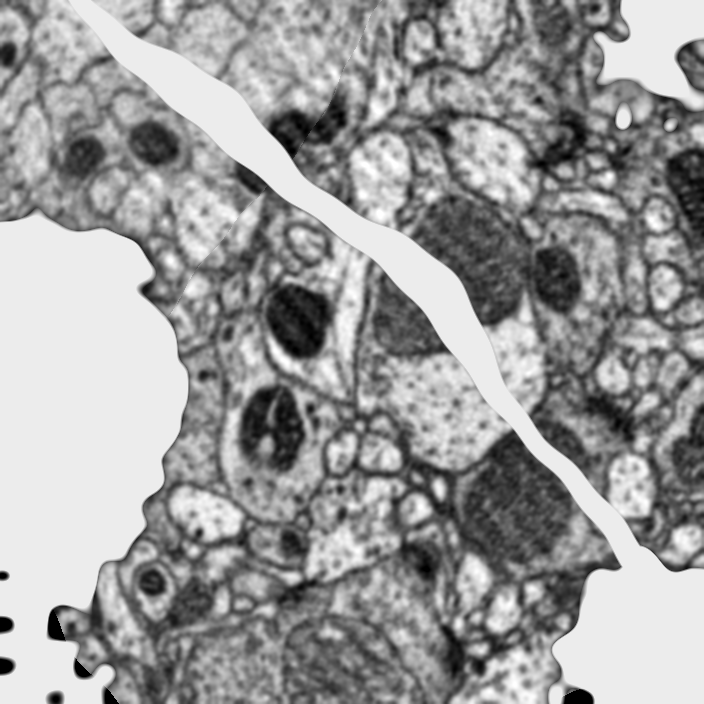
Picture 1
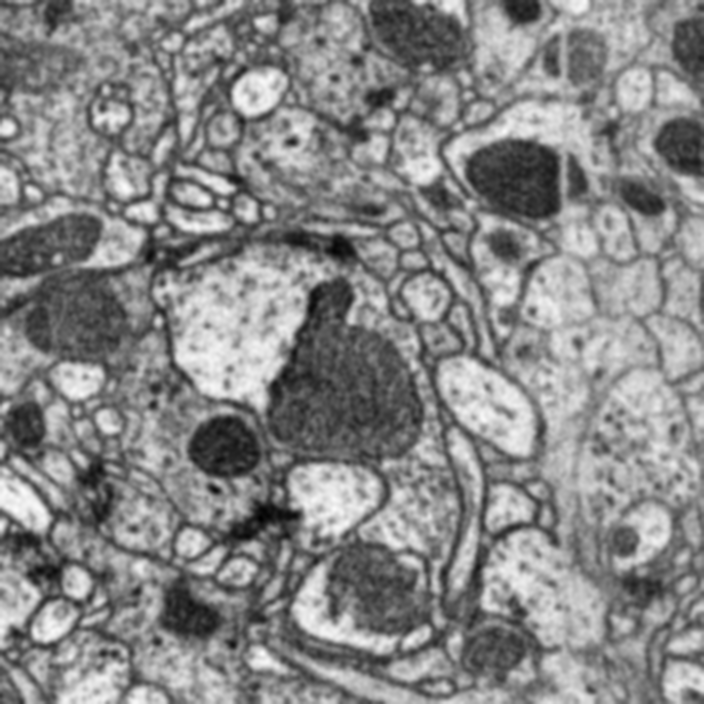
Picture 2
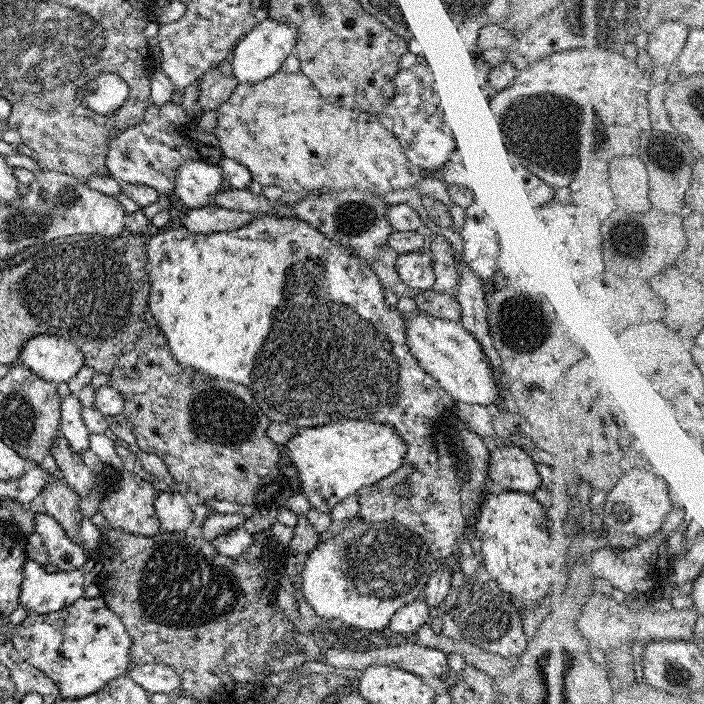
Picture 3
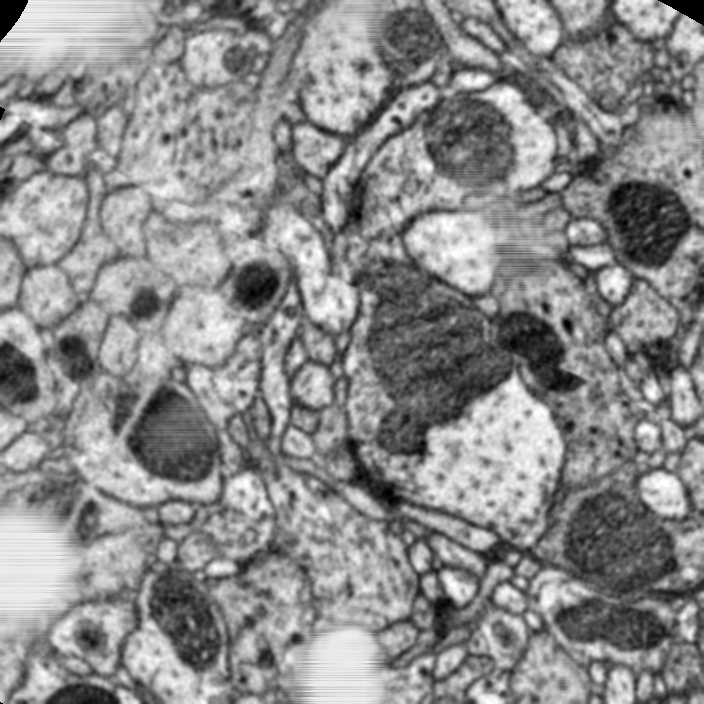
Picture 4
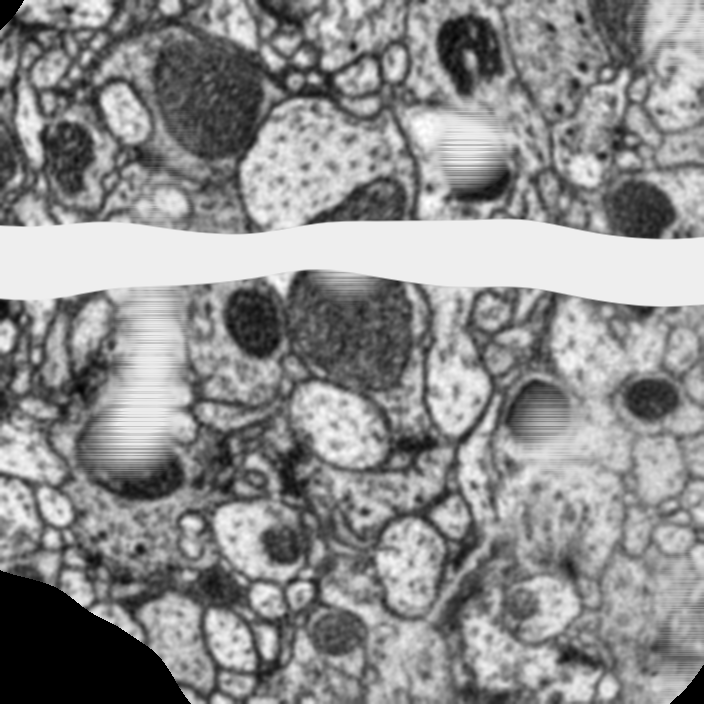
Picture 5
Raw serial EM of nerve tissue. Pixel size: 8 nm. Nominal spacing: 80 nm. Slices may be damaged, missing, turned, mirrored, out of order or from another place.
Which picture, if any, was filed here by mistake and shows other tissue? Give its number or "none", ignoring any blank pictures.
none

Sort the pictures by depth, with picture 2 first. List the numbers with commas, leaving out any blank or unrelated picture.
2, 4, 3, 5, 1

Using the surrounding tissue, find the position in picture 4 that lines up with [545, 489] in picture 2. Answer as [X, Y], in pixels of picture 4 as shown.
[280, 144]

